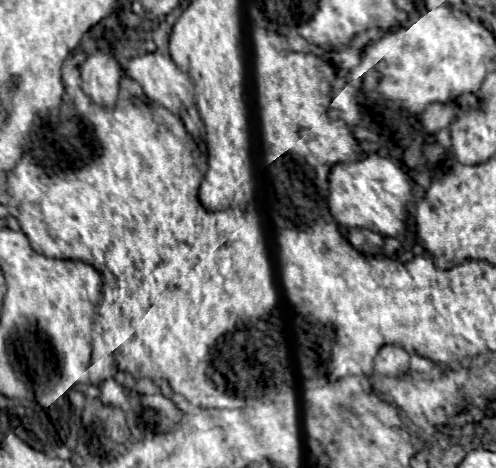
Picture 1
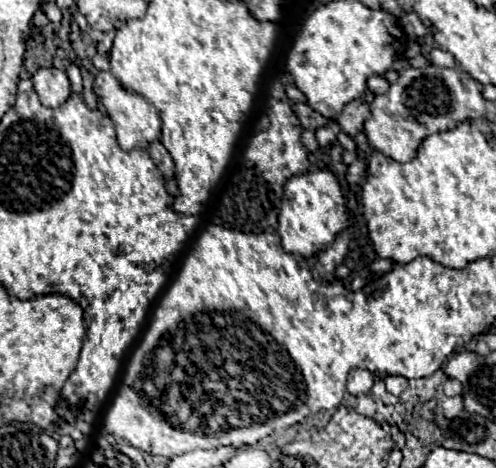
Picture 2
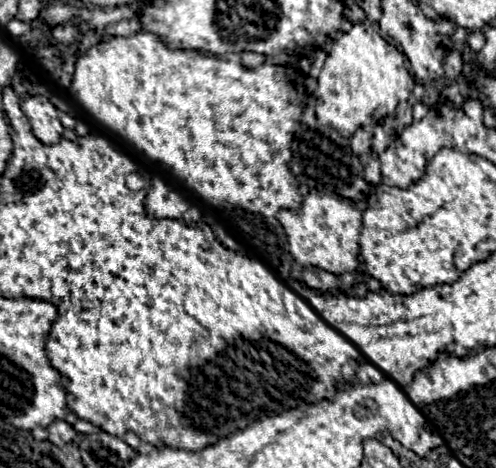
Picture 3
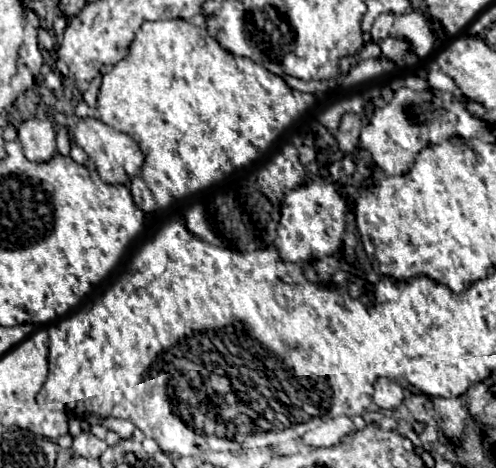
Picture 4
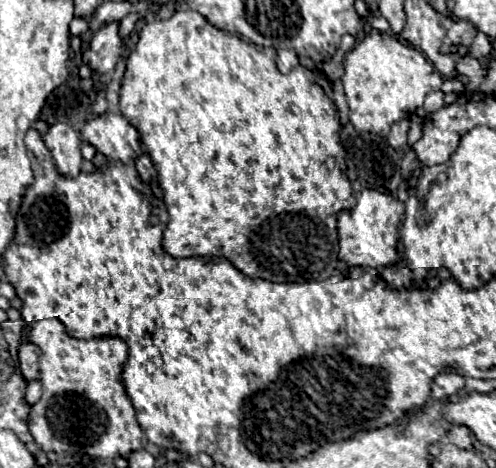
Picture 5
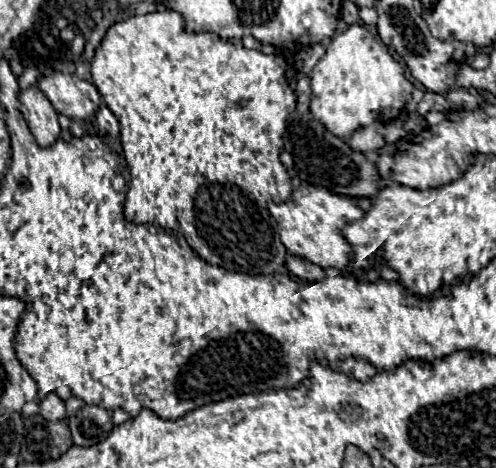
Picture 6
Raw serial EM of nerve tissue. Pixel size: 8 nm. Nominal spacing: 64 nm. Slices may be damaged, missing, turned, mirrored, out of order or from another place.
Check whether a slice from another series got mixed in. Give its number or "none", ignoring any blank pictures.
none

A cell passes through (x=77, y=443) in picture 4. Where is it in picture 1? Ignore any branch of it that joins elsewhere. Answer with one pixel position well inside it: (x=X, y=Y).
(x=110, y=392)

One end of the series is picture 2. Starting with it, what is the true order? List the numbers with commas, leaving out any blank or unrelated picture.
2, 4, 1, 5, 3, 6

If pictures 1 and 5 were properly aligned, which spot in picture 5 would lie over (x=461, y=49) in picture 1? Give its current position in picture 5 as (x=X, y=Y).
(x=399, y=72)

